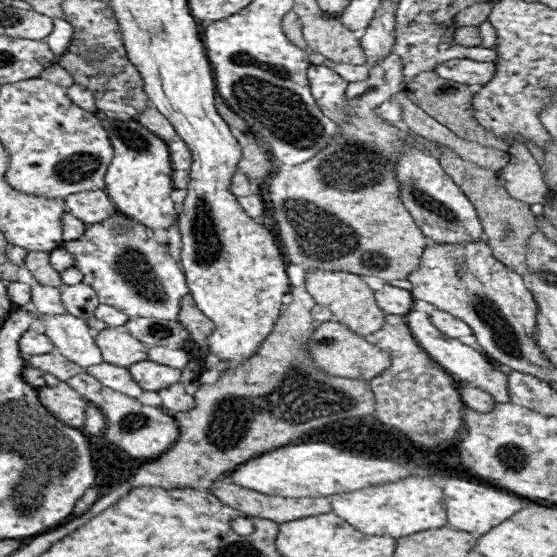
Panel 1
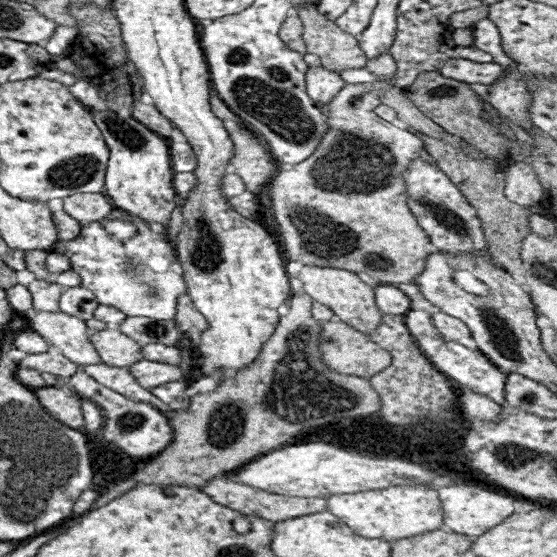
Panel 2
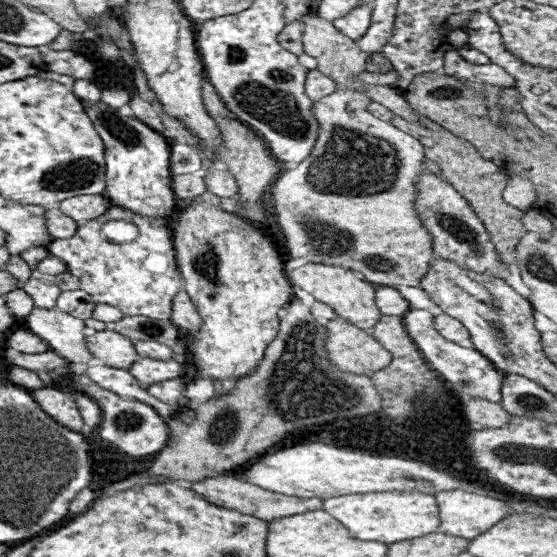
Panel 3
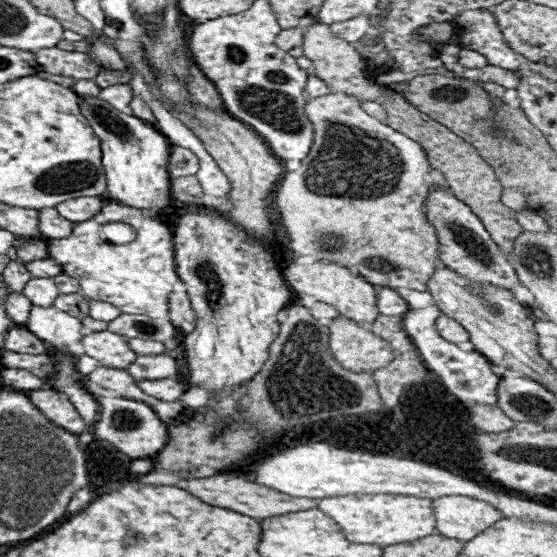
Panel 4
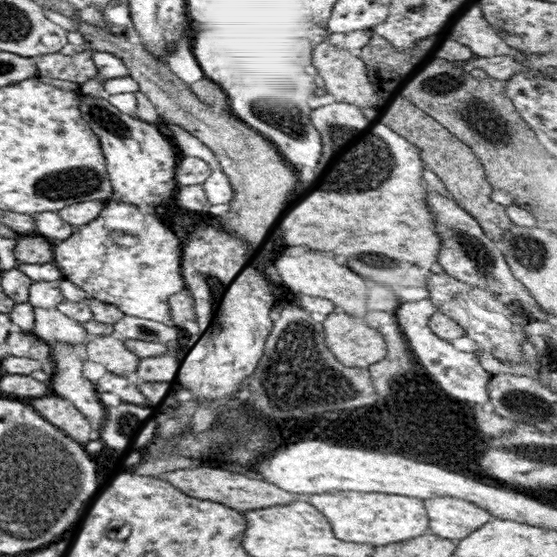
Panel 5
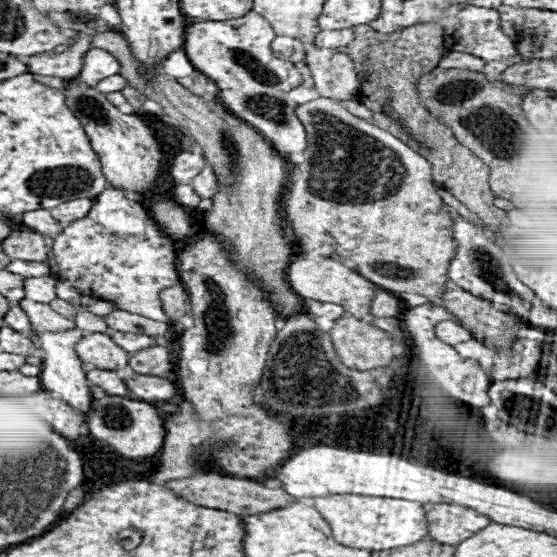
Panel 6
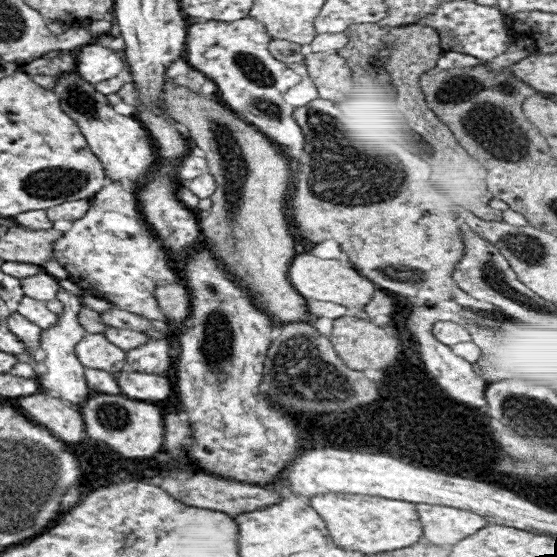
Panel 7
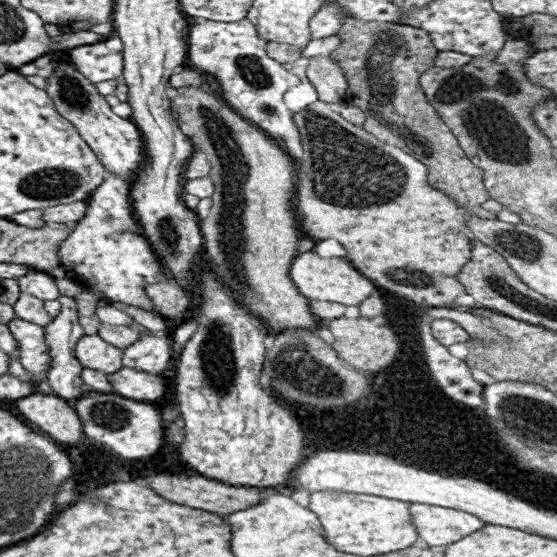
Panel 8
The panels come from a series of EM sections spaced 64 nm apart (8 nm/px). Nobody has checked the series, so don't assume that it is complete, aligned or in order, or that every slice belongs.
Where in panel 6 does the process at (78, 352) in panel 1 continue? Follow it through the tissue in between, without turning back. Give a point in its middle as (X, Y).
(42, 319)

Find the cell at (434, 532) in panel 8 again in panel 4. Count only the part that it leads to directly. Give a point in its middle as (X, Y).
(460, 518)

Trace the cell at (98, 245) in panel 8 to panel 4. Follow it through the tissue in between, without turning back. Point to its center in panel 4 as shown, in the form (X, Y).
(137, 278)

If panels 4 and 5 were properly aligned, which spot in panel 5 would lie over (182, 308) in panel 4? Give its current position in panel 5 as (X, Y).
(187, 312)

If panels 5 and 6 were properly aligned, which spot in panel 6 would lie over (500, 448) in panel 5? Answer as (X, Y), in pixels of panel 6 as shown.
(504, 451)

